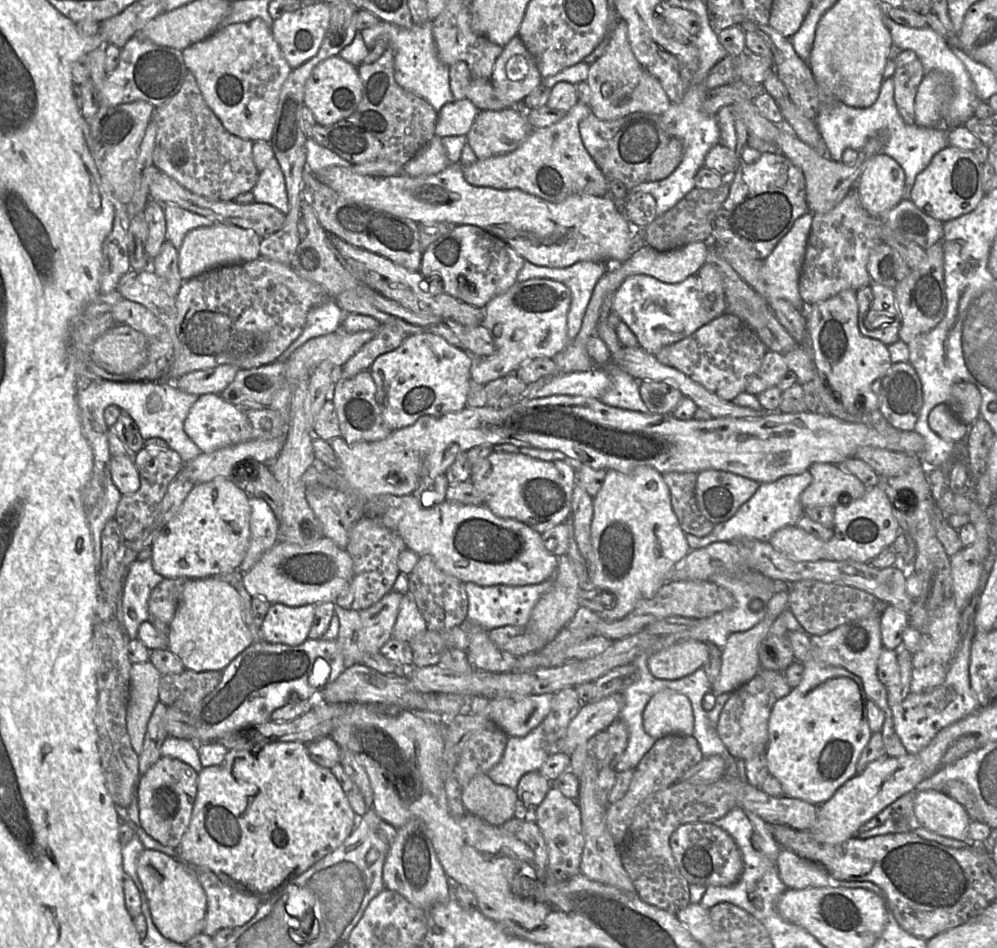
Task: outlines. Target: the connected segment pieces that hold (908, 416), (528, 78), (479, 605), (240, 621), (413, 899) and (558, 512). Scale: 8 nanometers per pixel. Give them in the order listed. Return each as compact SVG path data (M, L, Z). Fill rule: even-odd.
M908 361L892 364L879 383L882 415L895 428L913 431L922 404L922 385L913 366Z
M518 35L514 36L497 58L491 82L504 107L522 105L524 99L541 83L535 59Z
M552 579L532 585L480 586L465 583L468 598L467 621L487 631L504 626L525 627L538 600L552 587Z
M213 576L185 581L175 616L168 629L168 646L184 667L194 672L223 671L230 662L256 641L247 627L237 590L220 577Z
M411 819L397 829L384 862L383 882L384 888L398 892L411 904L427 913L436 904L450 899L450 880L436 855L422 820Z
M492 452L471 468L469 481L482 493L484 505L496 516L520 521L540 534L571 517L576 468L565 460L543 461L520 453Z

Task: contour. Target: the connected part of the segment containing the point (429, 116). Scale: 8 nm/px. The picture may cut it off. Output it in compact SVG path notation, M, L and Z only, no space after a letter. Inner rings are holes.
M391 48L375 62L362 63L358 74L362 98L355 112L330 126L316 123L310 138L351 164L386 160L404 166L436 135L438 112L425 99L397 84Z

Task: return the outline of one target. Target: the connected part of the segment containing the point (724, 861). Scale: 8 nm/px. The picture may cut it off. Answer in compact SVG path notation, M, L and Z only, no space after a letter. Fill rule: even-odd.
M696 822L680 825L670 837L672 854L681 874L690 884L729 886L735 884L743 871L741 852L734 839L714 823Z

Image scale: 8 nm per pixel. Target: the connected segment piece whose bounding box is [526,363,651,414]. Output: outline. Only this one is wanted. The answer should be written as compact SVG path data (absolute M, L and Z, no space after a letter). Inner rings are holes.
M611 363L604 366L602 368L592 368L588 371L571 372L556 376L539 389L528 387L526 398L536 399L554 395L593 397L608 406L644 414L651 413L640 395L640 382L618 365Z

